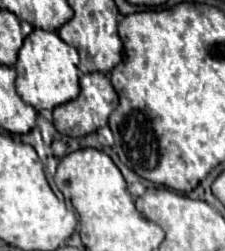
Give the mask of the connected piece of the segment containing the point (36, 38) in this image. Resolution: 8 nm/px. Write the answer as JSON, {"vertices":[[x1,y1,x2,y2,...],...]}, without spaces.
{"vertices":[[34,30,22,44,22,50,18,52,16,62,16,92,26,104,32,104,36,110,52,110,60,104,66,104,74,100,80,94,80,72,76,66,76,54,74,48,68,46,56,32,46,30]]}

